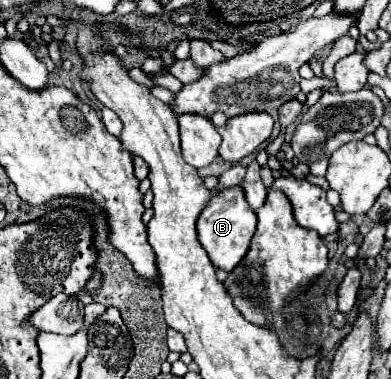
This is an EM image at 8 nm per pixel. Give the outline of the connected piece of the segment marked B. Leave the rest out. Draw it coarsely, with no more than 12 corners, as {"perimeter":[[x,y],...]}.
{"perimeter":[[240,187],[214,191],[196,221],[214,267],[232,271],[256,213]]}

